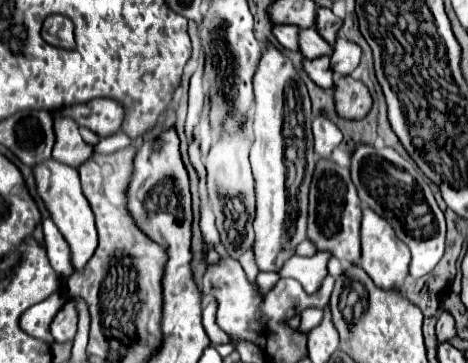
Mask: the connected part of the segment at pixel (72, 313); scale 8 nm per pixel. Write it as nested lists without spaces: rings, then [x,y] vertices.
[[[70,300],[58,310],[56,318],[52,320],[50,332],[56,342],[72,342],[76,336],[76,328],[78,328],[78,310]]]

